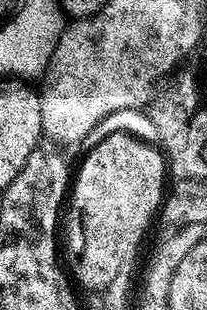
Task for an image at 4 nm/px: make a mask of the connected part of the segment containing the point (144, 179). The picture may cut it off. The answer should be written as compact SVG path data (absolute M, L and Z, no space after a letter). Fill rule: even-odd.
M107 134L84 156L83 163L79 166L79 175L76 178L74 175L73 185L69 190L69 205L65 210L65 230L67 226L65 262L69 267L70 277L76 283L79 281L87 290L106 291L107 287L113 284L113 280L117 280L117 276L124 273L123 265L134 256L143 233L151 226L151 217L155 218L160 213L165 197L165 183L163 184L165 158L156 147L155 150L149 143L142 142L131 134Z

